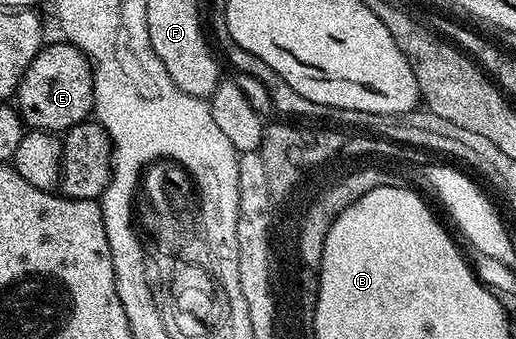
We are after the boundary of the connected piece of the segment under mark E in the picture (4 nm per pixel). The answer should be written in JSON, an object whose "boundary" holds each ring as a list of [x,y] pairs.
{"boundary":[[[65,40],[43,45],[16,91],[16,109],[27,127],[65,132],[87,121],[94,109],[94,67],[81,50]]]}

